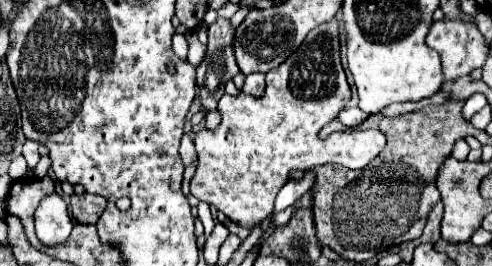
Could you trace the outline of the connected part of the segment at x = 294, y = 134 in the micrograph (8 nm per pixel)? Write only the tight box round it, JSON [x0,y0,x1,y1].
[190,19,386,229]

